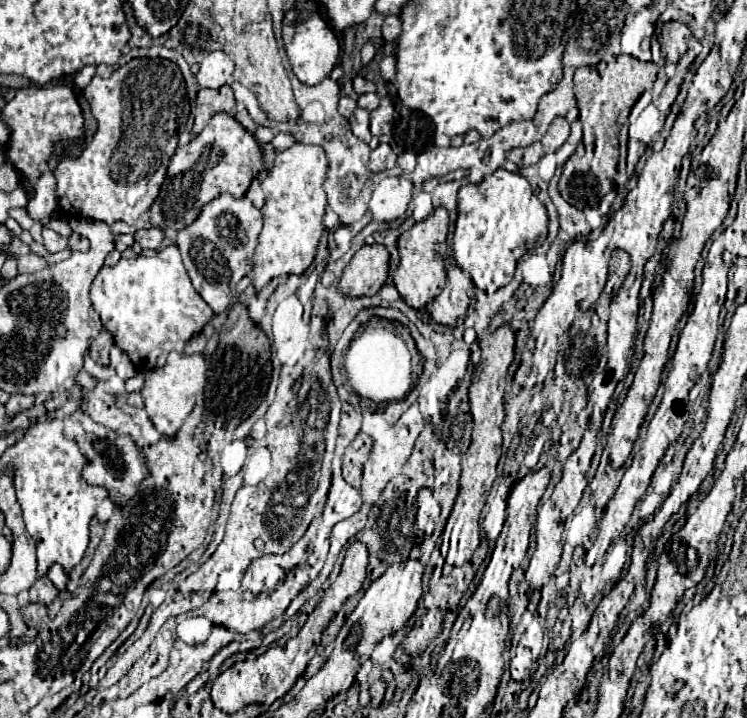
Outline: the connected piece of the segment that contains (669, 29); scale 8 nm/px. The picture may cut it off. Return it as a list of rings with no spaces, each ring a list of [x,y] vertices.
[[[678,21],[664,23],[658,41],[662,45],[662,55],[666,57],[666,63],[678,63],[678,59],[688,49],[690,37],[692,37],[692,33],[684,23],[678,23]]]

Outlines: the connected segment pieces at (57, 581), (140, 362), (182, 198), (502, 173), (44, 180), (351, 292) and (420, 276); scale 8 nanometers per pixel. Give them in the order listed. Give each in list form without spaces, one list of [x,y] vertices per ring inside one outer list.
[[[54,563],[48,571],[46,571],[46,577],[62,591],[64,587],[66,587],[66,581],[68,581],[68,573],[64,571],[64,567],[62,565],[58,565],[58,563]]]
[[[168,245],[164,249],[158,249],[154,257],[134,257],[134,259],[120,259],[114,267],[102,267],[92,281],[90,287],[90,299],[100,315],[104,329],[108,329],[114,337],[114,343],[128,353],[130,361],[136,365],[138,371],[150,371],[156,367],[162,367],[166,363],[166,357],[170,351],[182,351],[186,341],[194,337],[194,333],[200,333],[202,327],[212,321],[214,311],[208,307],[208,303],[198,295],[198,291],[192,287],[190,277],[182,265],[182,257],[176,245]]]
[[[216,113],[200,135],[188,145],[178,147],[172,155],[166,179],[148,211],[150,223],[168,233],[182,231],[200,215],[202,207],[218,195],[230,193],[236,199],[244,197],[252,179],[256,179],[262,169],[262,149],[254,135],[250,135],[234,117]]]
[[[496,169],[492,175],[484,177],[482,183],[464,185],[458,191],[458,219],[454,231],[454,259],[458,267],[470,275],[474,285],[486,293],[494,293],[500,287],[508,285],[514,277],[514,269],[518,259],[528,251],[534,249],[548,233],[548,215],[542,201],[532,193],[530,183],[520,173],[510,173],[506,169]]]
[[[46,171],[40,175],[40,179],[34,183],[34,197],[28,201],[28,213],[34,219],[46,219],[50,217],[58,207],[58,197],[56,197],[56,179],[52,171]]]
[[[364,245],[354,253],[350,263],[344,267],[344,273],[338,283],[338,291],[346,297],[370,297],[388,279],[390,253],[384,245]]]
[[[438,207],[430,217],[416,223],[412,229],[404,231],[398,239],[400,265],[394,275],[394,285],[402,295],[402,299],[414,309],[426,307],[430,301],[434,301],[442,293],[446,285],[444,261],[446,261],[446,249],[448,249],[447,235],[448,211],[444,207]]]

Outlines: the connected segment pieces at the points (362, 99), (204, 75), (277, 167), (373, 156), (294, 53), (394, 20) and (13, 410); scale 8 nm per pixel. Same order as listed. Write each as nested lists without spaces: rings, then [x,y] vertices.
[[[366,93],[366,95],[360,95],[358,97],[358,105],[366,111],[374,111],[378,105],[380,105],[380,99],[376,93]]]
[[[214,51],[200,63],[200,71],[196,77],[198,77],[200,87],[220,89],[222,85],[230,81],[232,71],[234,71],[234,61],[230,61],[226,53]]]
[[[294,143],[290,149],[276,155],[274,167],[268,171],[266,179],[262,181],[262,191],[266,195],[266,203],[262,207],[264,229],[260,233],[260,243],[252,257],[252,275],[254,275],[252,285],[256,291],[260,291],[272,277],[290,275],[290,273],[302,275],[314,261],[318,241],[324,233],[324,225],[322,225],[322,217],[326,209],[326,193],[322,189],[324,179],[326,179],[326,155],[322,147]]]
[[[380,142],[380,145],[370,153],[370,161],[368,161],[368,169],[372,173],[380,173],[381,171],[392,169],[397,164],[398,154],[390,149],[390,144]]]
[[[308,5],[294,7],[284,13],[282,43],[286,49],[288,61],[294,69],[294,75],[306,85],[318,85],[322,79],[326,79],[340,55],[340,43],[338,43],[336,31],[330,27],[328,19],[320,15],[320,11],[316,11],[316,7],[308,7]]]
[[[386,15],[384,23],[382,23],[382,37],[384,41],[394,41],[400,33],[400,19],[396,15]]]
[[[12,395],[10,401],[6,403],[6,413],[8,417],[14,417],[16,413],[22,413],[26,409],[30,409],[34,405],[34,397],[26,397],[26,395]]]

